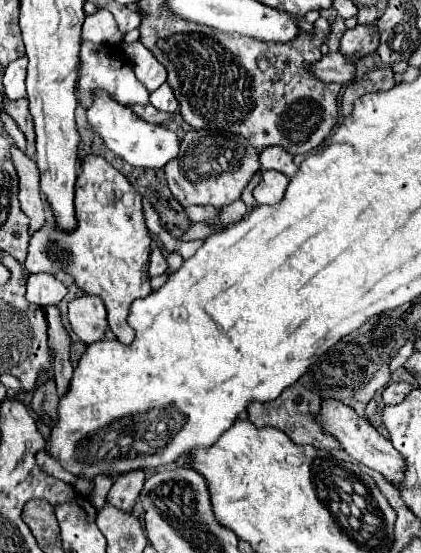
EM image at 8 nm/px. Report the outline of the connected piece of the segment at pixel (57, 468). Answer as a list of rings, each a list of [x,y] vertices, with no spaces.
[[[40,451],[40,453],[36,455],[36,459],[38,459],[38,465],[40,465],[48,475],[52,475],[52,477],[56,477],[56,479],[68,483],[68,485],[74,485],[74,481],[78,479],[78,477],[74,477],[70,471],[62,469],[62,465],[60,465],[56,459],[52,459],[50,453],[46,453],[46,451]]]

